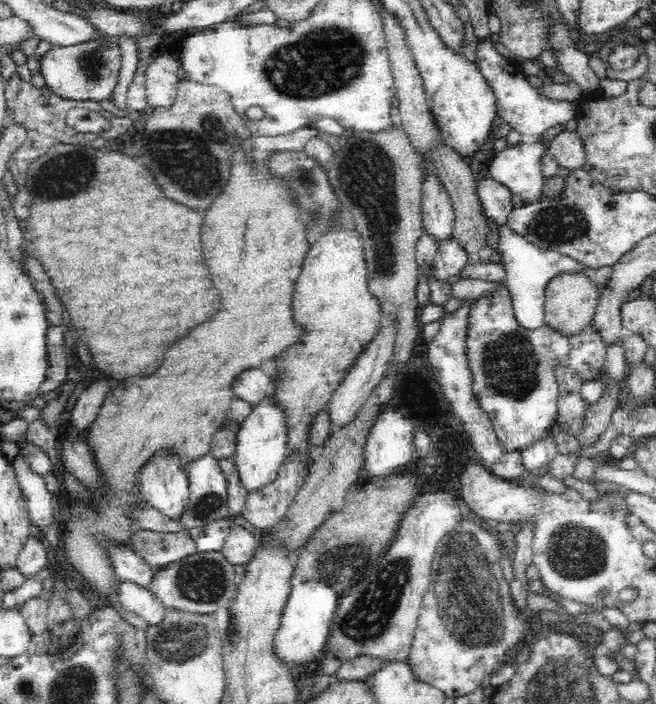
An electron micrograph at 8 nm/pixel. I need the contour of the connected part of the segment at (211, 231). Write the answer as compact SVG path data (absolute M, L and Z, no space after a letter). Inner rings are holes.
M234 142L236 150L232 157L232 174L228 186L224 186L224 194L216 198L212 204L212 210L206 212L204 218L204 260L208 262L210 274L214 276L212 282L220 290L220 300L224 300L220 312L216 312L208 322L202 326L196 326L188 336L180 338L176 344L172 344L166 350L164 362L160 370L156 370L152 376L146 378L126 378L108 392L104 404L100 406L100 413L92 425L88 428L88 436L84 446L90 444L94 450L96 462L110 486L110 496L106 500L96 498L96 506L80 504L80 514L72 516L66 528L64 548L66 556L74 564L74 568L86 578L86 582L92 586L92 592L98 598L106 598L116 586L120 586L122 578L115 573L115 564L111 558L111 552L107 546L122 546L122 549L132 549L132 530L136 528L126 514L130 512L128 506L132 502L140 502L145 498L141 477L143 476L142 464L146 464L158 450L170 448L172 454L182 469L190 463L210 453L209 447L213 435L223 429L227 410L234 399L230 388L236 380L236 374L248 370L248 366L260 366L264 360L276 358L284 346L292 346L296 338L300 338L300 330L292 326L292 290L296 284L296 278L300 274L300 266L304 262L304 256L310 250L311 244L306 239L306 228L300 213L293 204L288 206L288 198L284 198L285 182L272 182L264 184L262 180L270 180L268 170L264 170L264 164L252 164L254 160L249 155L250 150L243 147L240 142Z

